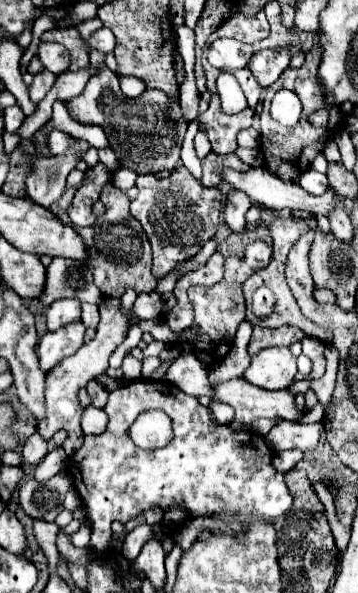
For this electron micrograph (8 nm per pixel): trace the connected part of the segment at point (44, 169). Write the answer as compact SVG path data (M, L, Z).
M24 140L20 144L34 158L32 172L26 180L28 198L44 208L50 208L50 204L56 202L58 196L62 194L66 186L66 176L70 174L72 168L76 168L76 164L82 160L82 154L90 148L90 144L86 140L76 140L64 154L52 158L36 158L30 140Z

